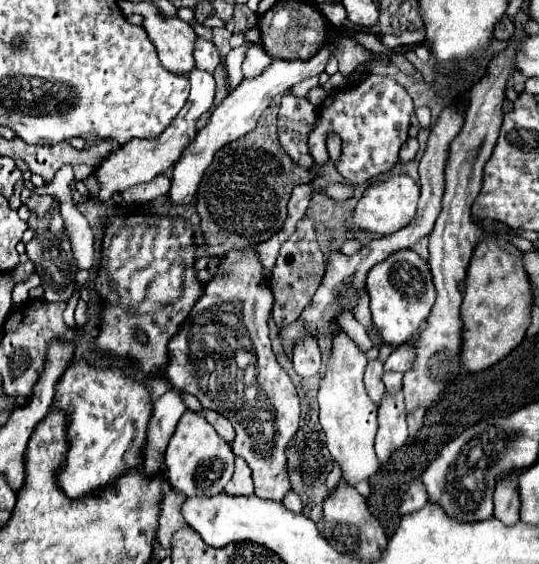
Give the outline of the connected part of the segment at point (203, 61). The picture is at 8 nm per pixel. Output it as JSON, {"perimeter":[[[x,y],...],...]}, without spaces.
{"perimeter":[[[198,37],[196,47],[194,47],[194,59],[196,59],[196,69],[214,73],[214,69],[220,63],[220,51],[214,47],[214,43]]]}

